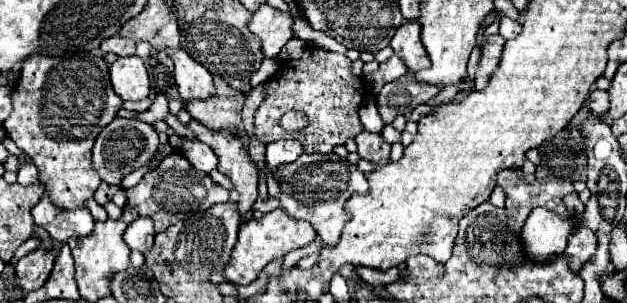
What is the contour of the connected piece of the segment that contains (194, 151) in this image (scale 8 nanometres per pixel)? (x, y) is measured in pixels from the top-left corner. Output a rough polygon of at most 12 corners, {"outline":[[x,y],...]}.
{"outline":[[184,138],[182,150],[196,170],[210,174],[216,154],[198,140]]}

